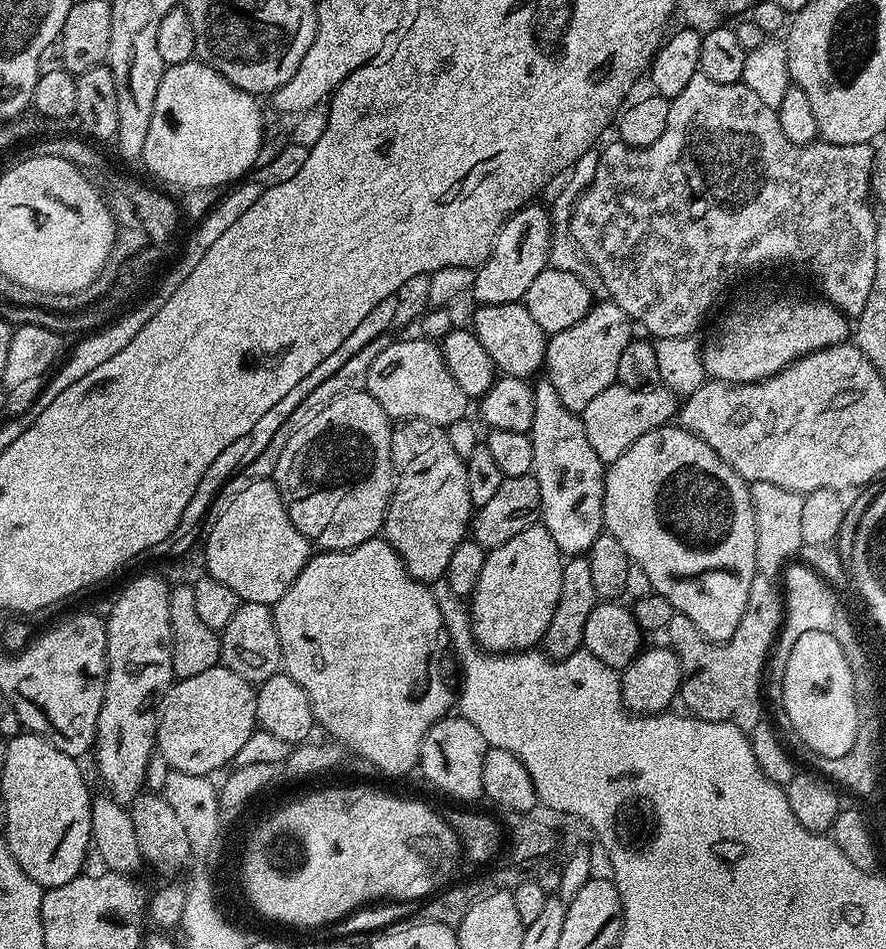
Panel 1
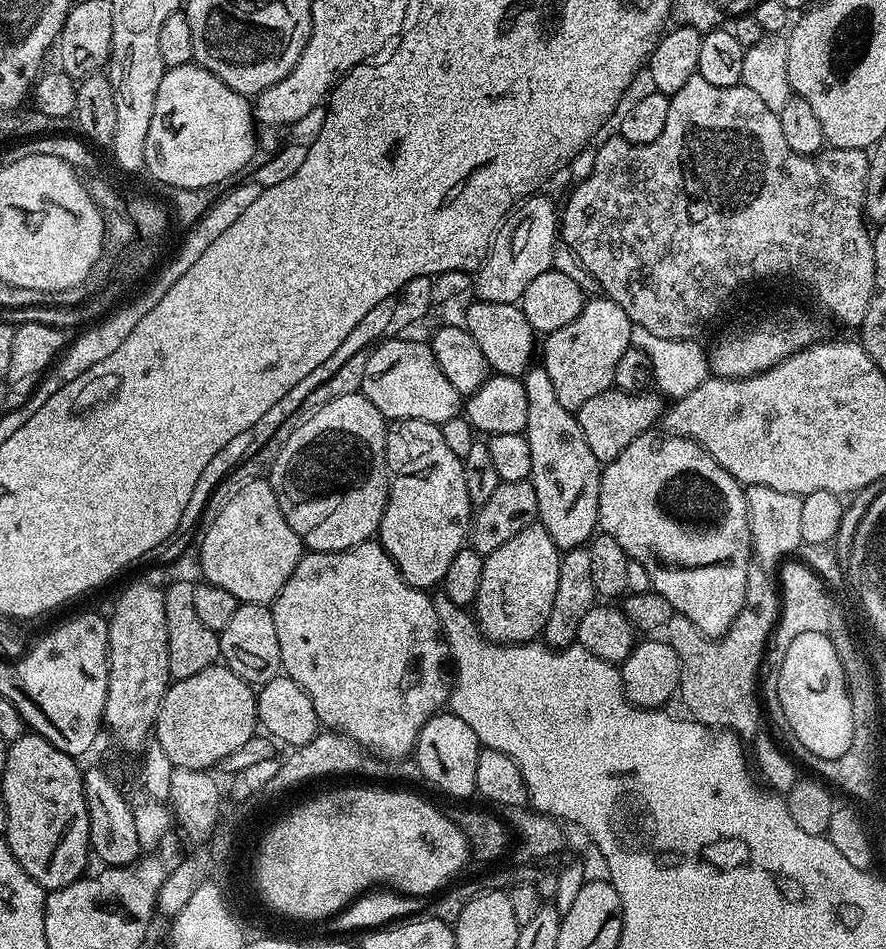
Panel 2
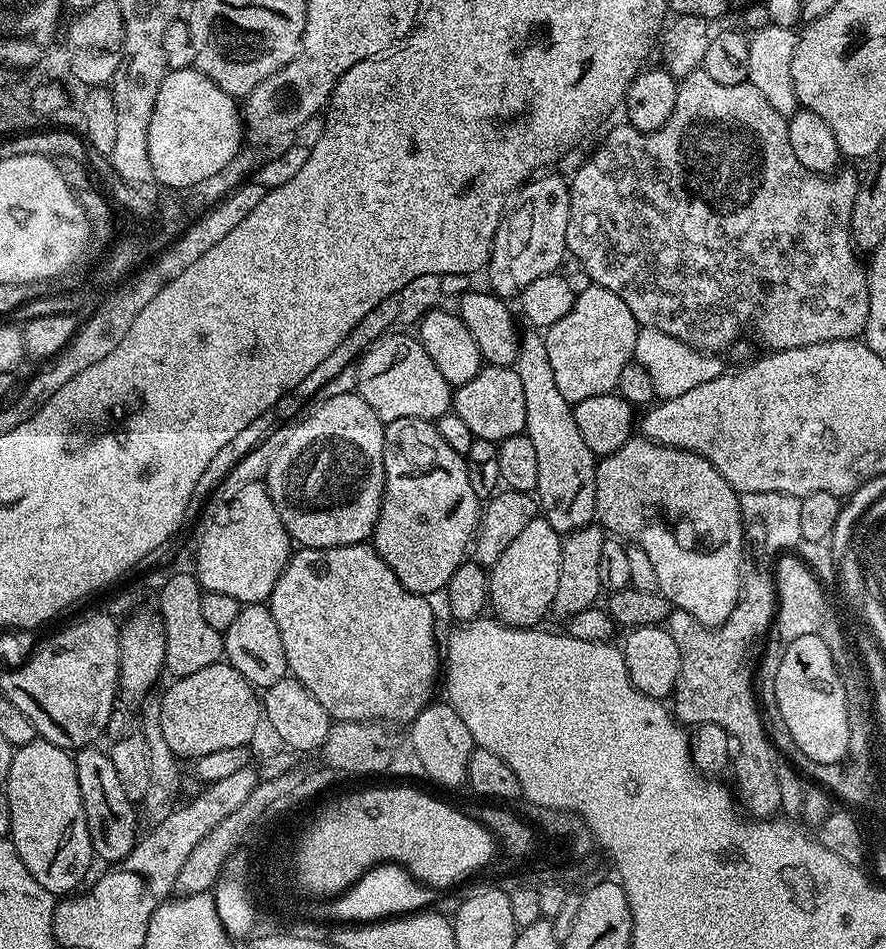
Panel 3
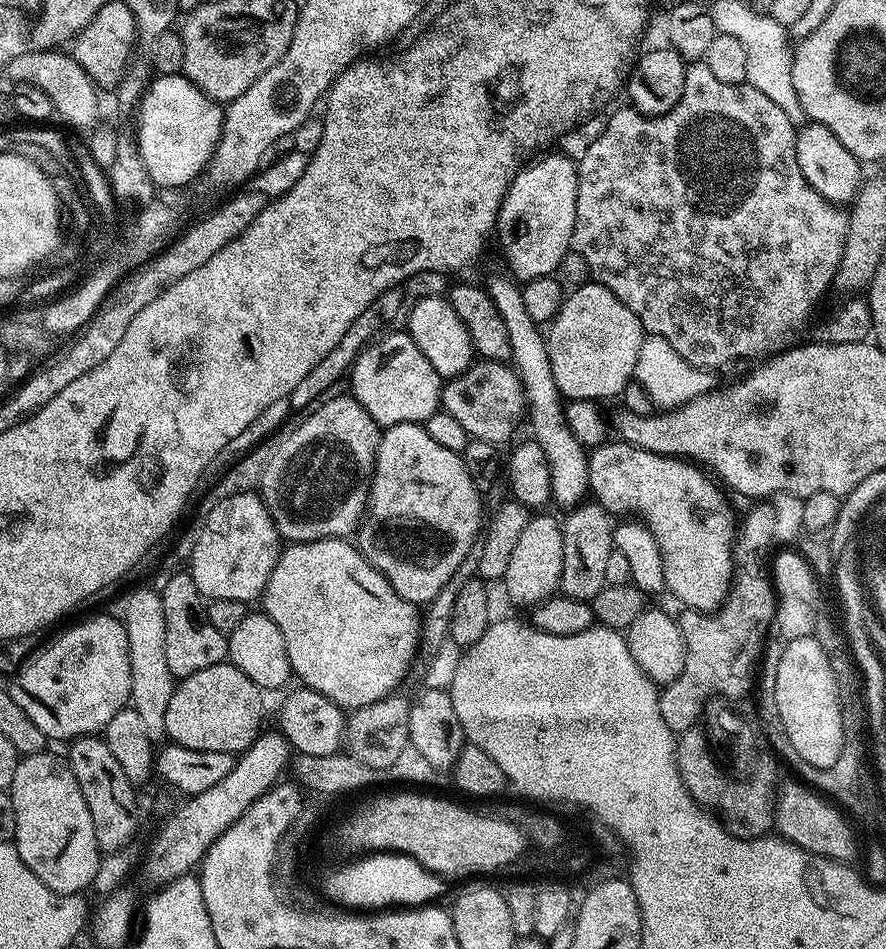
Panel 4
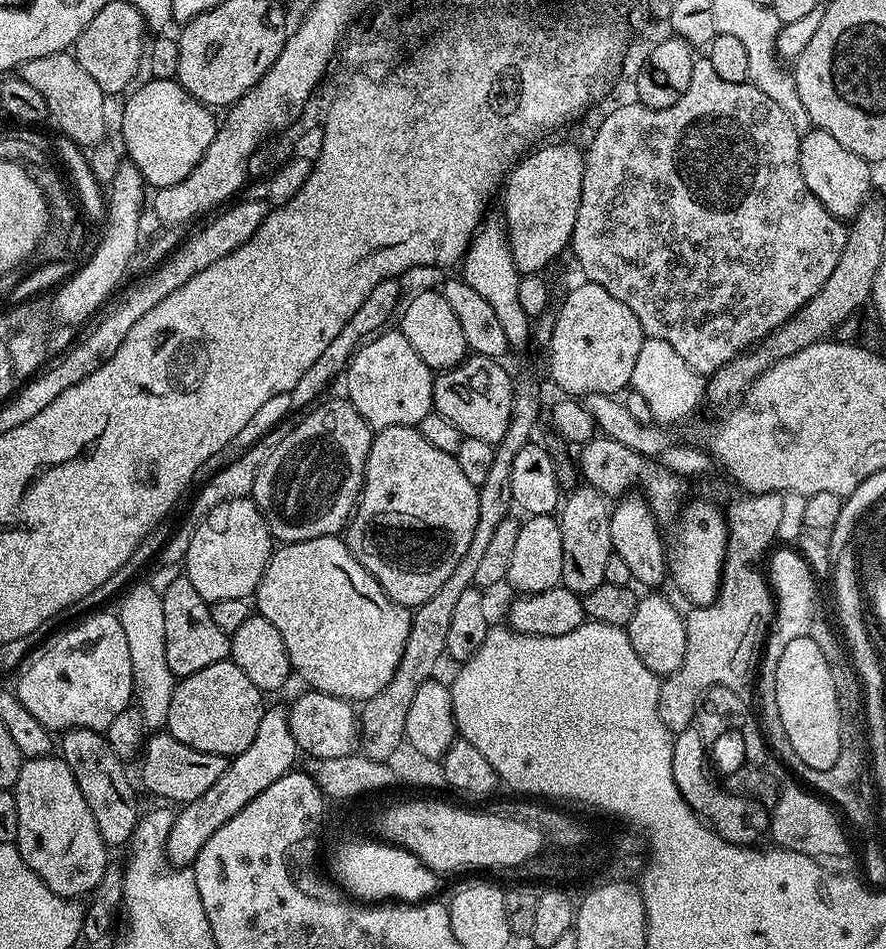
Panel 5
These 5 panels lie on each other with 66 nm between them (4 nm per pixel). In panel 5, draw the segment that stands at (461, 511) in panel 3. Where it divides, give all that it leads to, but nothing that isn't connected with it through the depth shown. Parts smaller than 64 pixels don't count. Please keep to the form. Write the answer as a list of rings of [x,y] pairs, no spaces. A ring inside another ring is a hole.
[[[394,426],[379,429],[372,437],[370,454],[364,471],[364,490],[356,502],[356,510],[352,513],[352,519],[349,520],[346,529],[348,549],[354,554],[354,558],[358,558],[358,562],[362,562],[364,569],[380,583],[382,590],[390,599],[403,604],[409,610],[415,610],[422,602],[426,602],[426,598],[431,598],[442,587],[442,582],[446,582],[446,578],[450,578],[454,566],[458,566],[458,562],[462,562],[466,550],[470,550],[470,538],[474,538],[474,530],[478,526],[479,497],[478,489],[466,479],[466,474],[462,474],[462,466],[458,466],[456,457],[438,450],[435,446],[430,446],[430,442],[426,442],[426,438],[422,438],[422,434],[415,427]]]

